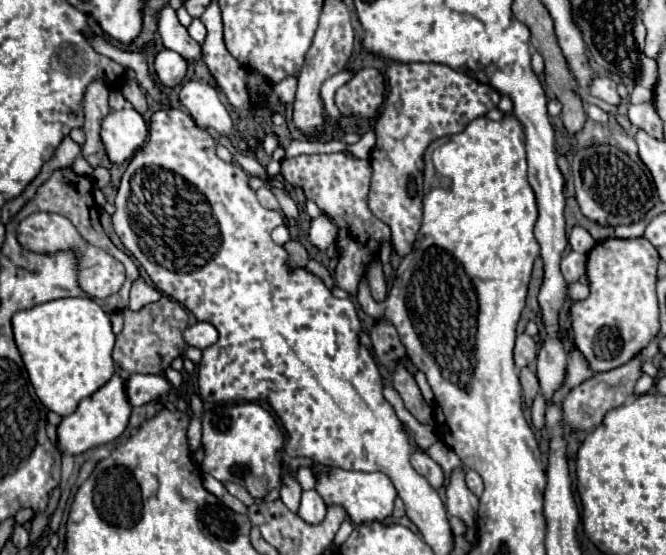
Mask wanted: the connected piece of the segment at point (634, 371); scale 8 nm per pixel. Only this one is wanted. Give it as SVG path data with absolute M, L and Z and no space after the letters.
M636 356L628 364L622 364L614 370L608 370L608 372L598 372L592 378L584 380L580 386L572 388L570 394L562 402L566 424L572 430L588 430L592 426L598 426L604 420L606 412L622 406L626 402L626 398L634 392L634 384L642 376L642 362L644 360L640 356Z

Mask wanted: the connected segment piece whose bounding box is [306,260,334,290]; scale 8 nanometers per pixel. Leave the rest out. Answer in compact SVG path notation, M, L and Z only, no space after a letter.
M310 260L310 262L306 264L306 270L312 272L314 276L318 276L330 290L334 288L334 280L332 280L332 276L330 276L330 272L328 272L328 268L326 268L324 264L320 264L320 262L316 262L316 260Z

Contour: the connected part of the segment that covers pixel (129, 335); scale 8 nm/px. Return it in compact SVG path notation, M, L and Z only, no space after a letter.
M162 296L158 302L142 306L138 312L124 308L122 310L124 328L120 338L116 336L114 344L114 364L126 370L128 374L164 374L176 356L182 356L186 342L182 338L184 328L188 326L188 314L182 304Z

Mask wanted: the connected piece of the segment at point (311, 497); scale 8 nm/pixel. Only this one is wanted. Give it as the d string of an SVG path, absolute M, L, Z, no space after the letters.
M304 490L302 492L298 516L302 516L302 520L308 524L320 524L324 520L326 504L316 490Z

